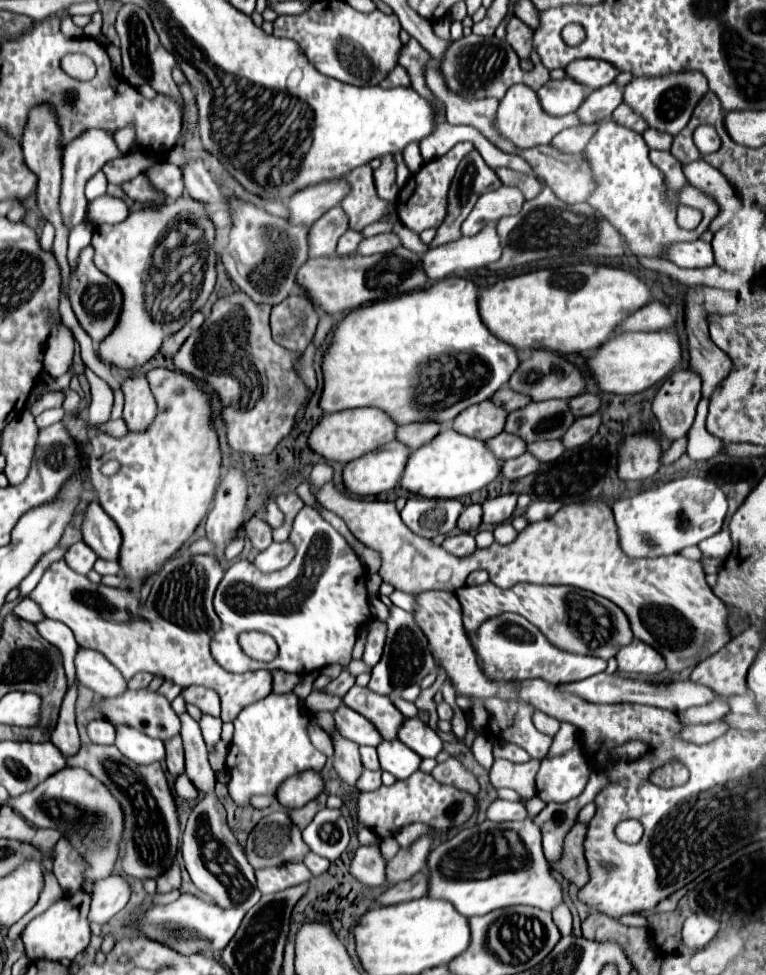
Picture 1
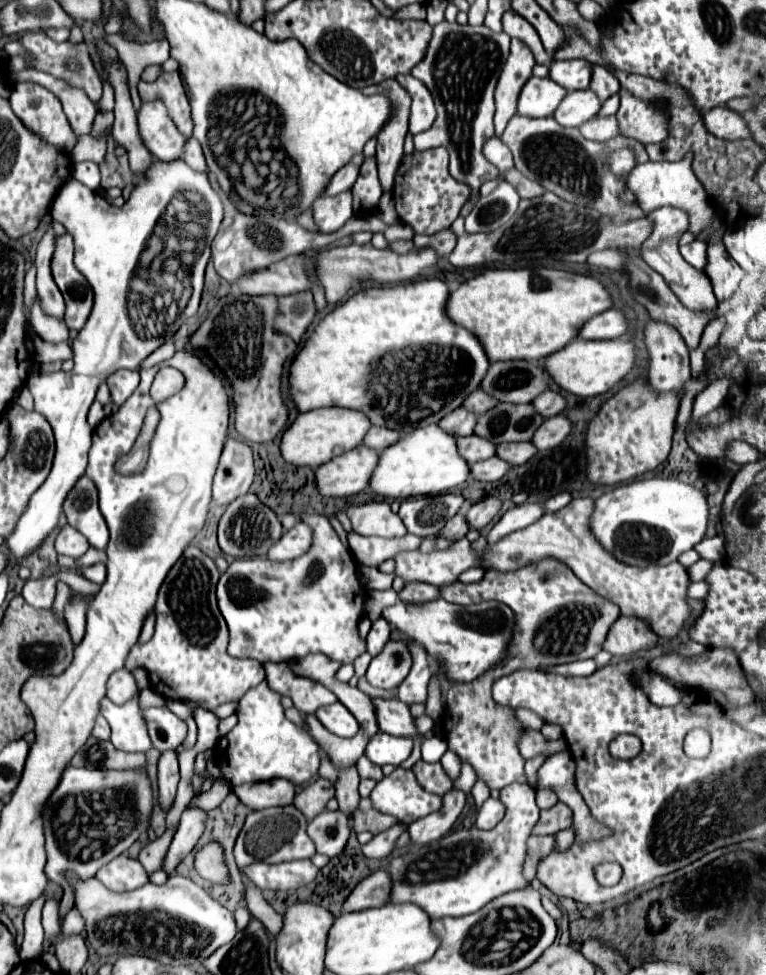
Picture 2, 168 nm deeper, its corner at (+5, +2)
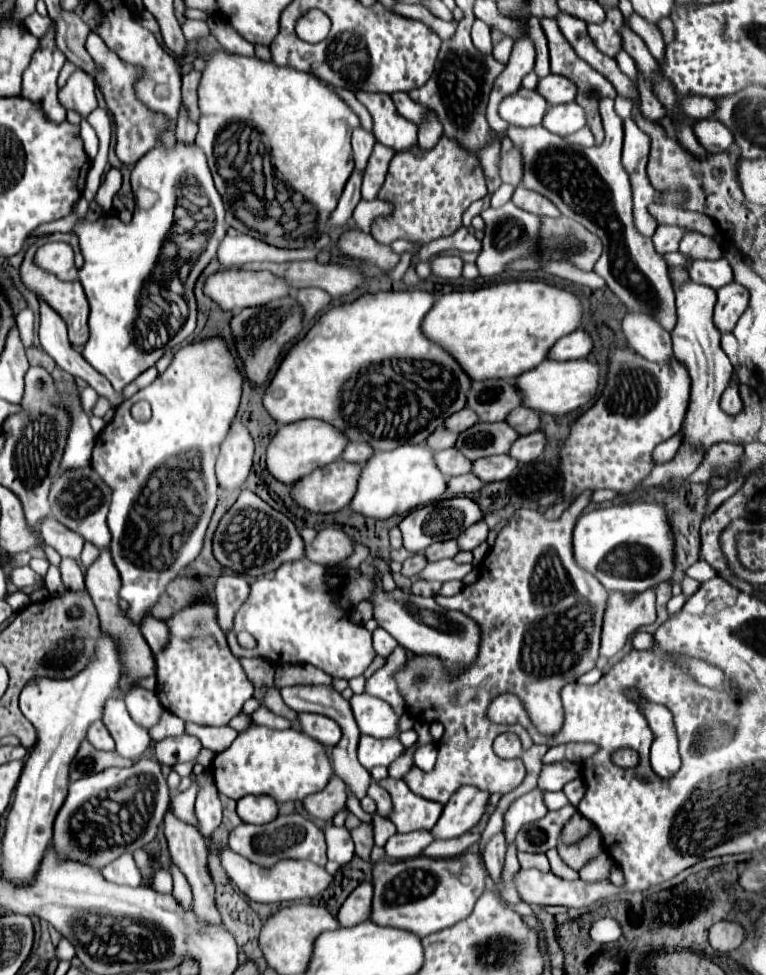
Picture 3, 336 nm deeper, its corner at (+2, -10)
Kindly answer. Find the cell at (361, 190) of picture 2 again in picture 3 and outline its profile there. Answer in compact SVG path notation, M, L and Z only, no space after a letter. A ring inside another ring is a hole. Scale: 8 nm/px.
M376 142L374 154L370 156L370 162L366 166L364 180L362 180L362 198L364 200L376 200L378 198L378 190L384 184L384 178L386 178L386 172L388 172L388 164L390 164L392 156L394 156L392 150L386 150L386 146Z

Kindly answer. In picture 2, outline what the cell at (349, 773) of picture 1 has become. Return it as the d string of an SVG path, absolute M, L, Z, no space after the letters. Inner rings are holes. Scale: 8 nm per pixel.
M355 766L353 768L345 768L345 770L339 772L339 782L335 784L335 788L337 788L337 796L335 798L339 800L339 810L343 814L347 814L349 820L351 820L351 816L357 810L359 800L361 800L359 792L357 792L357 786L359 786L359 774L357 774Z

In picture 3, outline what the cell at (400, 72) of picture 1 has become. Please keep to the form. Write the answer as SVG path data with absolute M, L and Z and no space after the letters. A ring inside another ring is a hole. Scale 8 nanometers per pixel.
M356 94L356 98L368 108L374 120L374 136L380 144L394 152L406 152L416 146L418 128L398 114L390 94Z

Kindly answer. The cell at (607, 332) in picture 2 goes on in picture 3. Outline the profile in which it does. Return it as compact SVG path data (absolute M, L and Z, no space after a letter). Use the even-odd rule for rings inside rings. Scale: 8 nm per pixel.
M576 330L574 334L568 334L566 338L560 338L554 344L554 350L550 350L552 360L578 360L586 358L594 350L594 338L586 330Z

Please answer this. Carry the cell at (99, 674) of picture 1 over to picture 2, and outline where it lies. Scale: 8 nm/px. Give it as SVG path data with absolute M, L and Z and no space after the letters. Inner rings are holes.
M117 670L111 678L109 678L109 684L107 684L107 698L113 700L115 704L123 704L127 700L131 700L133 696L139 694L139 688L137 688L137 682L135 682L135 676L129 672L129 670Z

